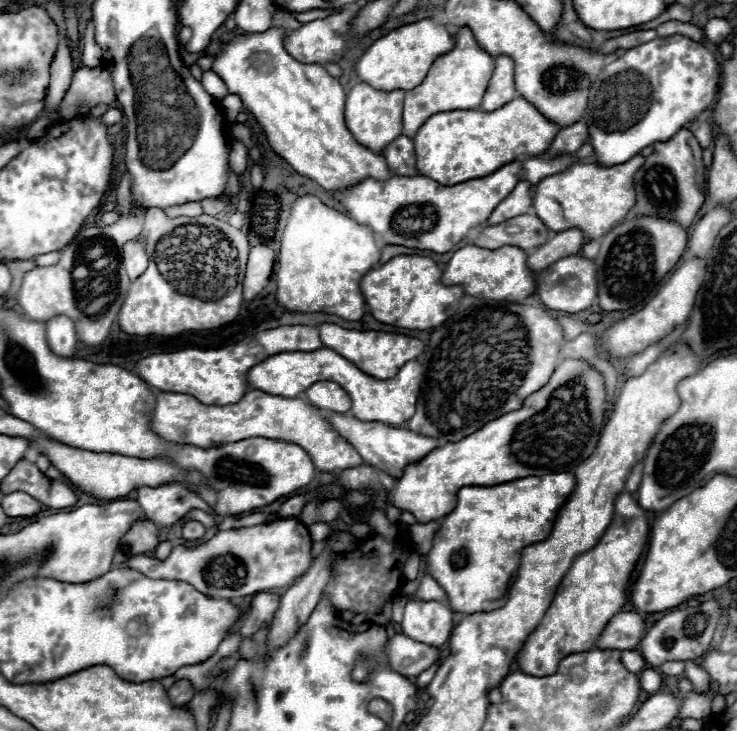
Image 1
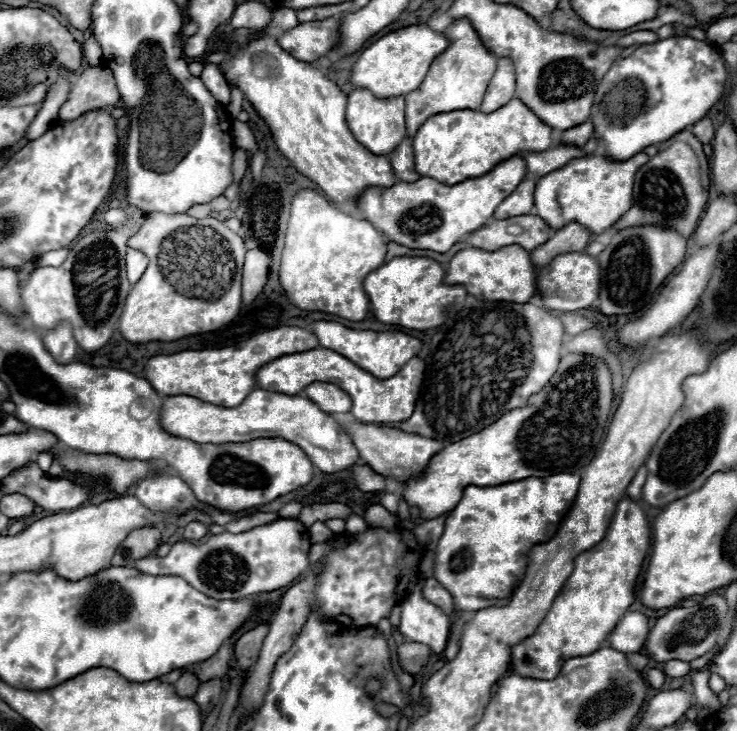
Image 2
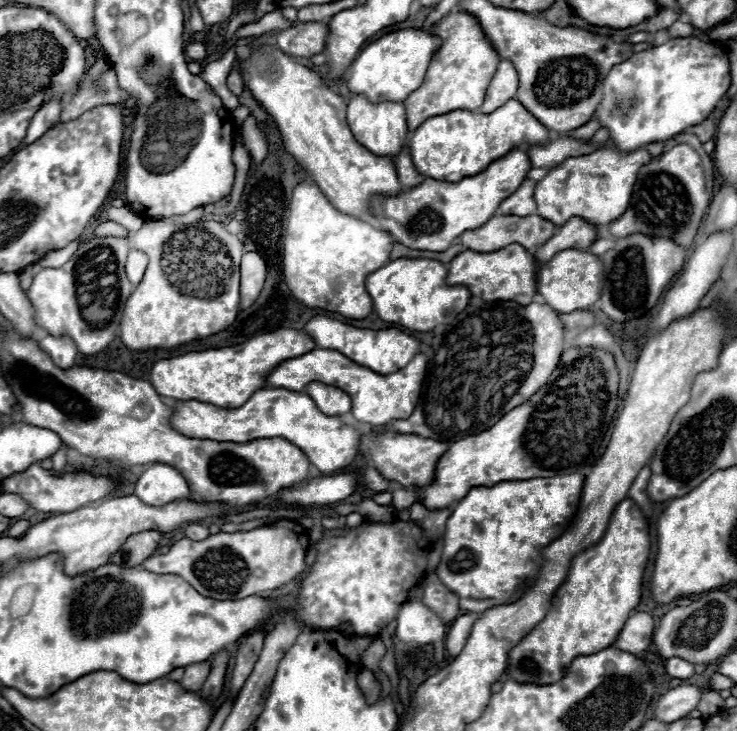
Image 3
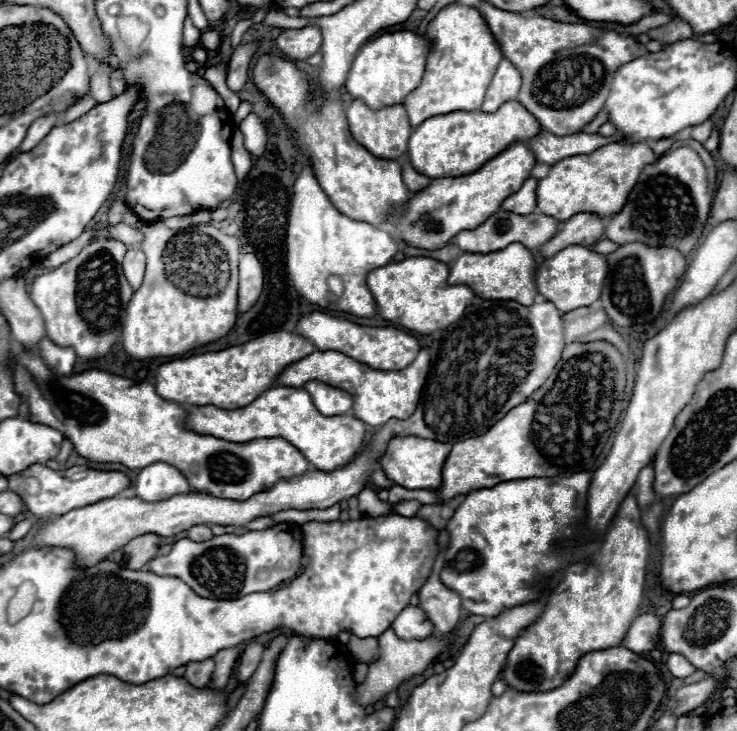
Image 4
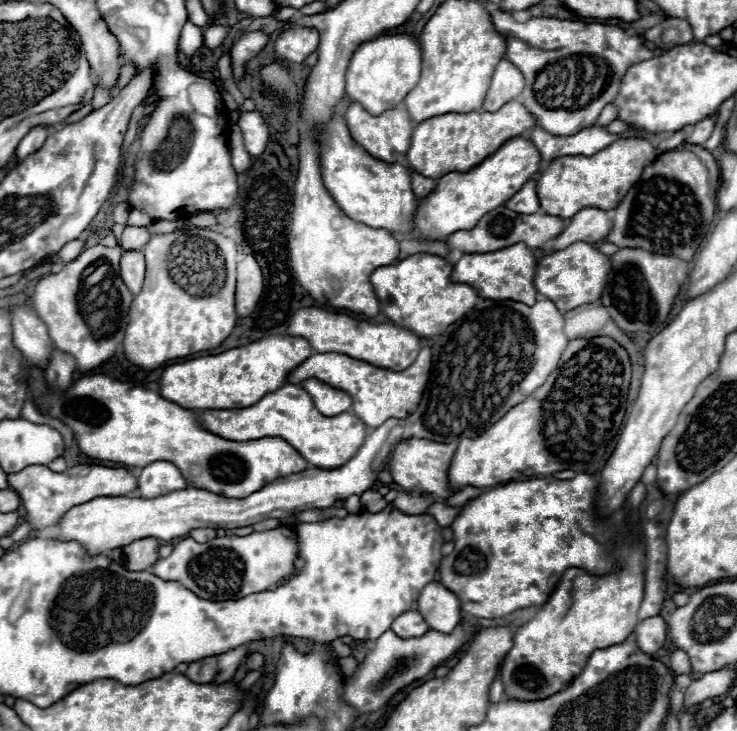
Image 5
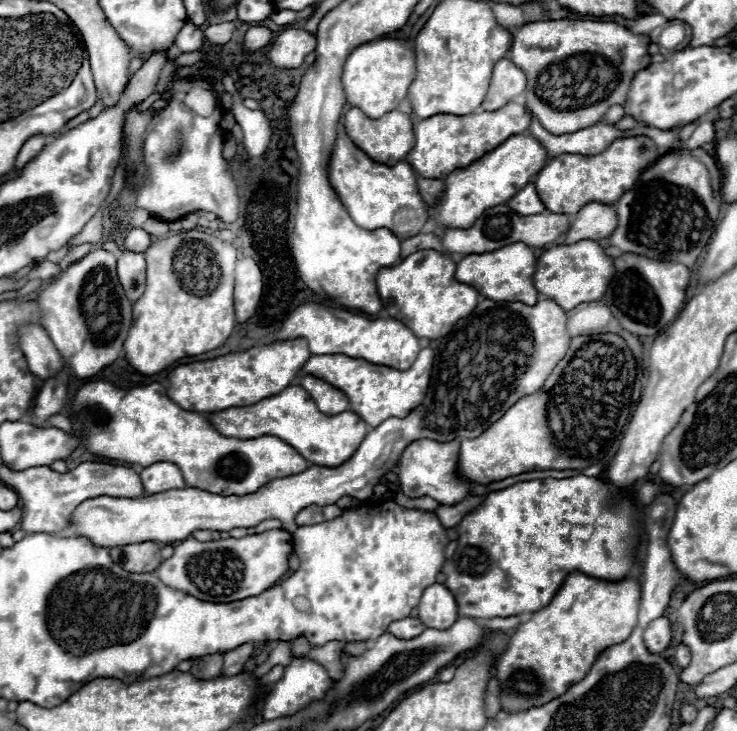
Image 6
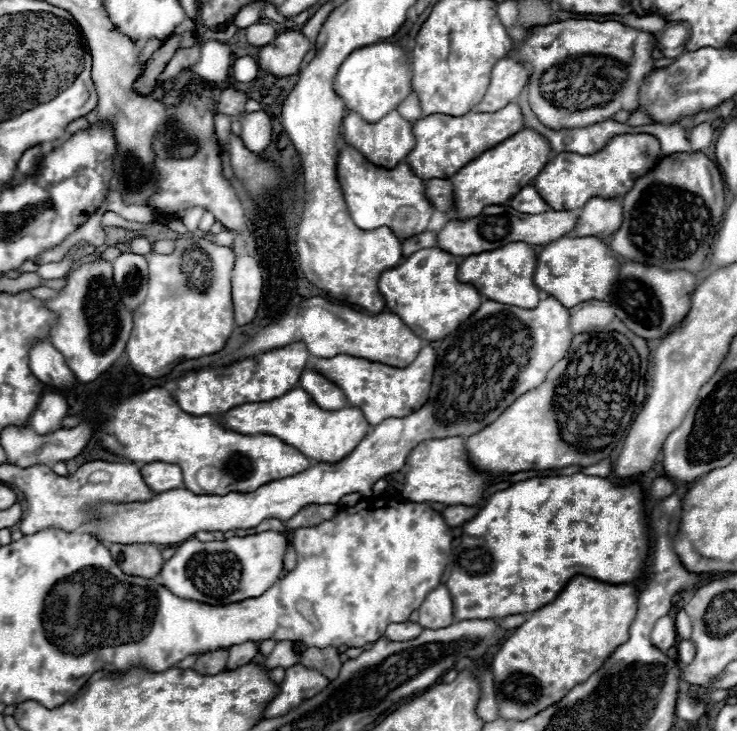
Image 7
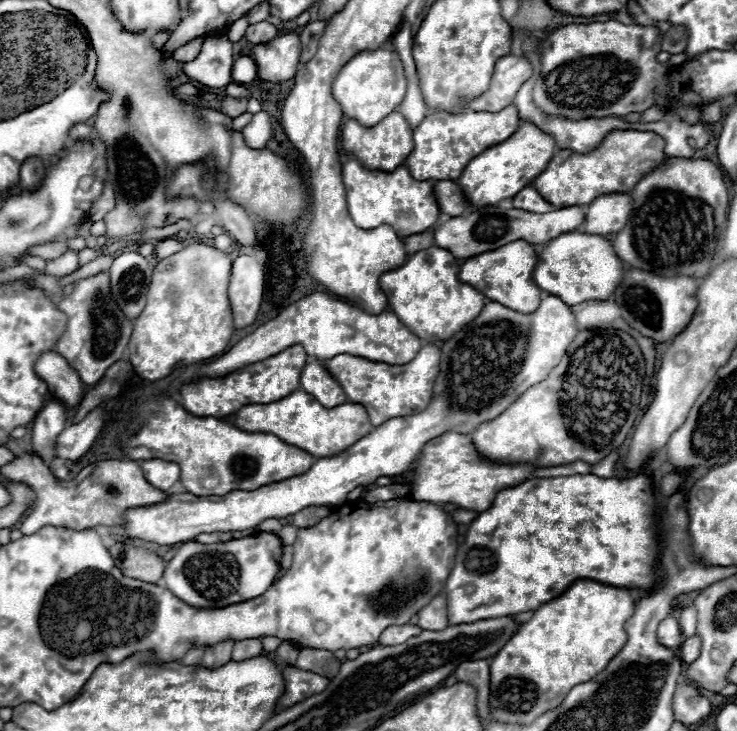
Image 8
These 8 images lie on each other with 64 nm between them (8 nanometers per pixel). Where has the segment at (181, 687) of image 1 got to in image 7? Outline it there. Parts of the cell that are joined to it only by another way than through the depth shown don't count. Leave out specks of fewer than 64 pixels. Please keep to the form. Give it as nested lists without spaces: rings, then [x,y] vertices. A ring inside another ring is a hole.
[[[218,648],[214,652],[204,652],[198,656],[194,670],[200,674],[218,674],[220,670],[226,668],[226,660],[228,660],[228,648]]]

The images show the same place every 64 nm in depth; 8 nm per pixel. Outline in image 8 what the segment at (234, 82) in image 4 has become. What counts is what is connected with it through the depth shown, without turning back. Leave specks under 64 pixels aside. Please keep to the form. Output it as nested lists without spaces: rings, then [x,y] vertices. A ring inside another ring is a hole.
[[[258,22],[258,24],[252,24],[248,30],[246,30],[246,40],[252,42],[252,44],[264,44],[268,40],[274,40],[278,36],[278,30],[274,24],[270,22]]]

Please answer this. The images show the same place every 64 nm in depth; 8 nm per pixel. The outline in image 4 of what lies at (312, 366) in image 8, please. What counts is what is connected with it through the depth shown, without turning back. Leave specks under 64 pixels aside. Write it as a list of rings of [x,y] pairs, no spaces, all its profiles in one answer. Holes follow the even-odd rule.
[[[310,380],[302,388],[310,394],[314,406],[324,416],[340,416],[342,412],[348,412],[352,408],[352,396],[340,388],[328,386],[318,380]]]

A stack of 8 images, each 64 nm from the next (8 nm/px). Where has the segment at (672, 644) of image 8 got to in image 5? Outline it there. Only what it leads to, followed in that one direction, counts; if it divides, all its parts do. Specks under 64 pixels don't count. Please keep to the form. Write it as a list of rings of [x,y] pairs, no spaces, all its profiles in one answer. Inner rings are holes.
[[[654,616],[654,618],[646,618],[644,622],[640,622],[636,626],[636,642],[638,642],[638,648],[644,650],[646,654],[654,654],[658,652],[666,638],[668,638],[668,632],[666,632],[666,620],[660,618],[660,616]]]

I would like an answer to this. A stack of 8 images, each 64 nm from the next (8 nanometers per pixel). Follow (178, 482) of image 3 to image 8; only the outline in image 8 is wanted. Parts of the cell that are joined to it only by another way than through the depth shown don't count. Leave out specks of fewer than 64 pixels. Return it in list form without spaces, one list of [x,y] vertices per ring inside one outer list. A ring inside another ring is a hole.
[[[152,458],[152,460],[144,460],[141,464],[144,478],[158,490],[170,490],[172,486],[176,486],[176,482],[180,480],[180,466],[176,462],[168,462],[168,460],[160,460],[160,458]]]

